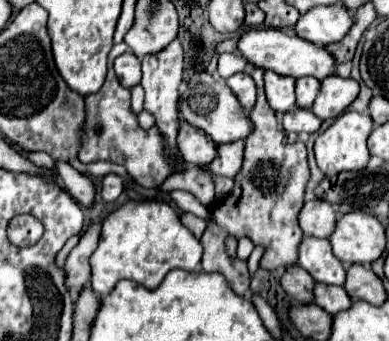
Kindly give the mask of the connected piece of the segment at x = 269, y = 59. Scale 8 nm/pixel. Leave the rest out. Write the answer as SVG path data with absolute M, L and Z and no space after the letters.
M250 29L238 41L238 51L256 67L274 69L290 77L316 77L318 81L336 73L336 57L320 45L302 41L298 35L288 35L280 29Z

